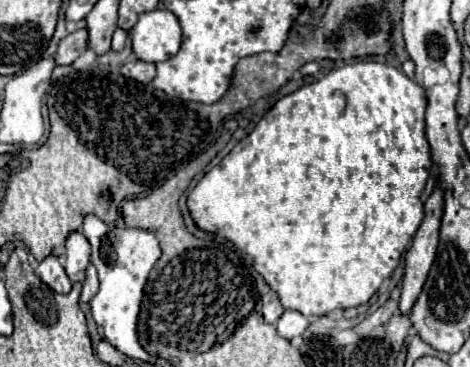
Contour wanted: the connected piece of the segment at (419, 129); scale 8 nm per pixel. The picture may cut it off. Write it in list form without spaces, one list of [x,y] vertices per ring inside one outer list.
[[[371,59],[346,64],[338,70],[332,70],[318,82],[306,84],[296,92],[280,98],[268,110],[268,118],[264,114],[264,118],[256,124],[256,128],[244,140],[240,140],[220,164],[216,164],[210,172],[204,174],[204,178],[188,194],[186,204],[190,216],[200,230],[220,234],[226,240],[230,240],[234,246],[238,246],[244,258],[252,262],[256,272],[260,272],[262,278],[268,282],[268,286],[280,296],[280,302],[284,304],[286,310],[298,310],[304,316],[324,316],[336,308],[360,306],[368,302],[372,294],[380,288],[384,278],[388,278],[394,272],[394,268],[400,262],[400,256],[406,252],[414,232],[418,230],[424,218],[420,194],[434,168],[430,156],[430,144],[426,140],[424,110],[426,110],[424,88],[404,74],[402,65],[401,68],[397,68]]]

